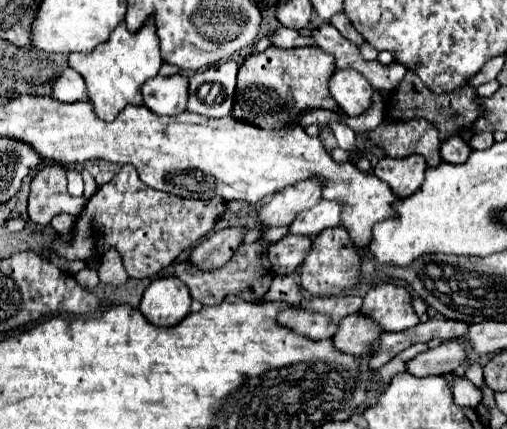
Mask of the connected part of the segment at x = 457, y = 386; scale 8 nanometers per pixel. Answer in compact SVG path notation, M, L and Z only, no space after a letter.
M456 376L454 387L452 388L454 401L462 407L478 407L482 401L482 392L466 378Z

